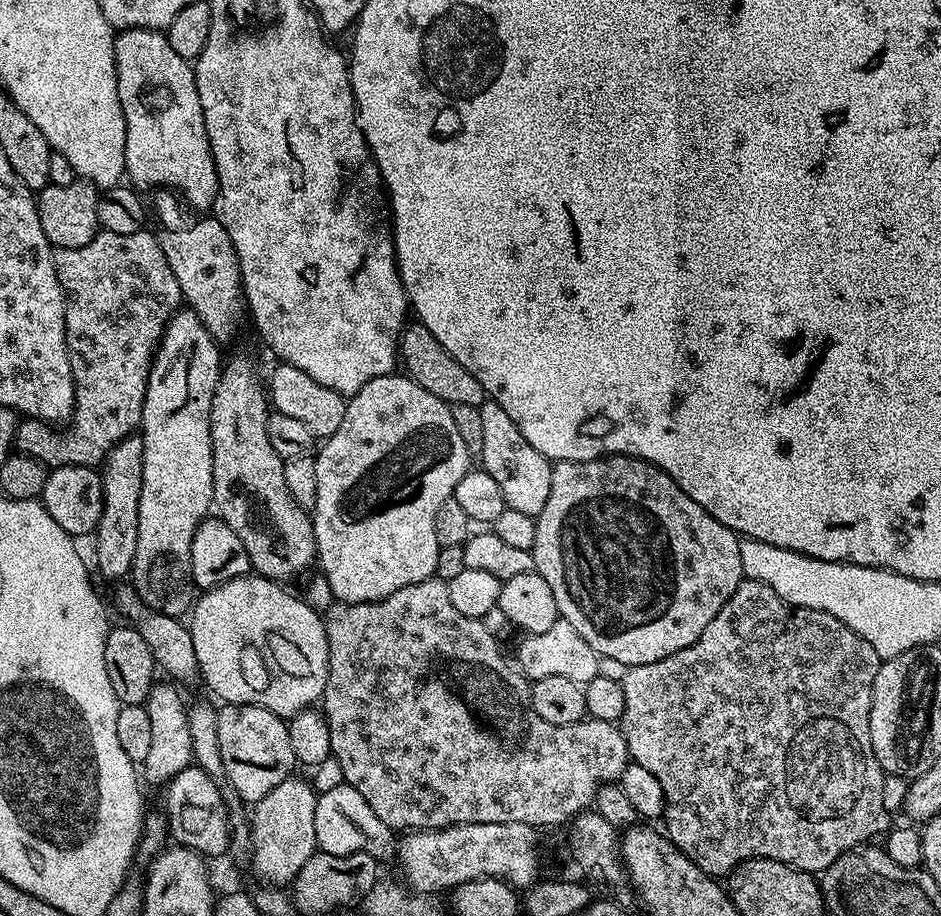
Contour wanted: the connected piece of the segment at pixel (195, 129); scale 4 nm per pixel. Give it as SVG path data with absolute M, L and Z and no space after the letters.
M125 28L123 31L117 35L116 38L116 77L118 78L118 98L122 102L122 114L126 118L126 166L124 167L124 171L126 173L127 179L130 181L137 189L140 188L164 188L168 187L168 190L171 190L181 201L184 200L189 204L192 208L204 208L200 210L208 210L208 208L217 203L219 194L220 194L220 183L218 182L218 174L216 173L216 167L214 166L214 154L212 153L212 147L210 146L210 138L206 134L206 122L204 121L204 111L202 110L202 102L198 98L198 86L196 85L196 74L193 68L193 65L189 63L187 60L183 60L181 56L177 52L170 47L170 42L168 41L167 35L163 31L154 29L154 28Z

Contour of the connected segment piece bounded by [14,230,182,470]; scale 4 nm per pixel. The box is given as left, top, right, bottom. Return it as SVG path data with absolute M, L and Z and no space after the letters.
M101 230L94 239L86 242L86 246L53 251L54 270L64 291L66 346L74 378L76 405L71 420L67 421L63 430L57 430L44 420L21 419L16 426L14 441L17 453L34 457L49 470L71 464L87 468L103 465L110 449L140 427L148 375L156 359L156 349L160 347L166 326L182 308L178 278L174 278L174 270L170 270L170 262L166 262L166 254L162 254L159 239L151 236L150 232L114 234Z

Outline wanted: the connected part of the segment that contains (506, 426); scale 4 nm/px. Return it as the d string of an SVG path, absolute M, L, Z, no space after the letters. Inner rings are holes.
M485 399L479 407L482 414L482 450L478 457L479 467L502 490L502 498L507 507L538 517L542 514L542 506L546 506L546 498L550 496L550 478L553 461L546 459L526 438L522 438L522 430L514 426L510 414L498 406L498 402Z

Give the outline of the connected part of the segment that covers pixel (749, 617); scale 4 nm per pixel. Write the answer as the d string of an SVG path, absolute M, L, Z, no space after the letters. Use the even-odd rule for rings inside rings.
M745 578L741 580L738 590L734 590L734 594L730 594L726 606L722 606L722 610L718 610L718 614L714 614L714 622L710 622L710 626L706 626L706 630L702 630L702 634L690 646L680 648L674 654L670 654L658 662L631 665L623 680L624 709L620 715L618 727L628 747L631 763L642 766L642 770L650 770L650 774L654 774L654 778L658 778L658 783L662 786L662 794L664 795L662 825L664 824L665 828L663 828L663 831L668 839L672 841L672 845L682 854L686 854L686 858L690 858L690 862L694 862L694 866L698 866L707 876L713 878L727 877L745 860L773 860L774 862L788 864L791 868L797 868L799 872L819 874L826 871L843 852L848 852L851 848L867 845L871 841L868 840L871 836L878 835L877 837L879 837L881 834L887 833L890 827L890 821L888 821L890 820L890 814L883 808L882 802L883 780L886 774L880 769L880 763L874 754L874 746L870 742L872 683L878 674L881 663L880 655L874 650L874 646L870 646L870 642L866 642L866 638L854 634L854 630L850 630L850 626L838 622L838 618L834 618L834 614L787 604L782 598L778 598L778 594L774 594L774 590L770 590L770 586Z

